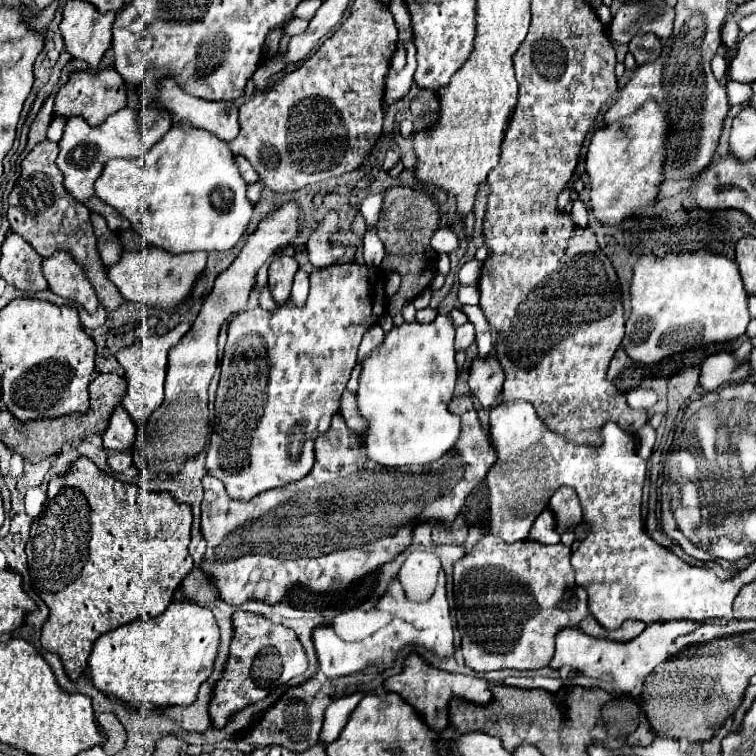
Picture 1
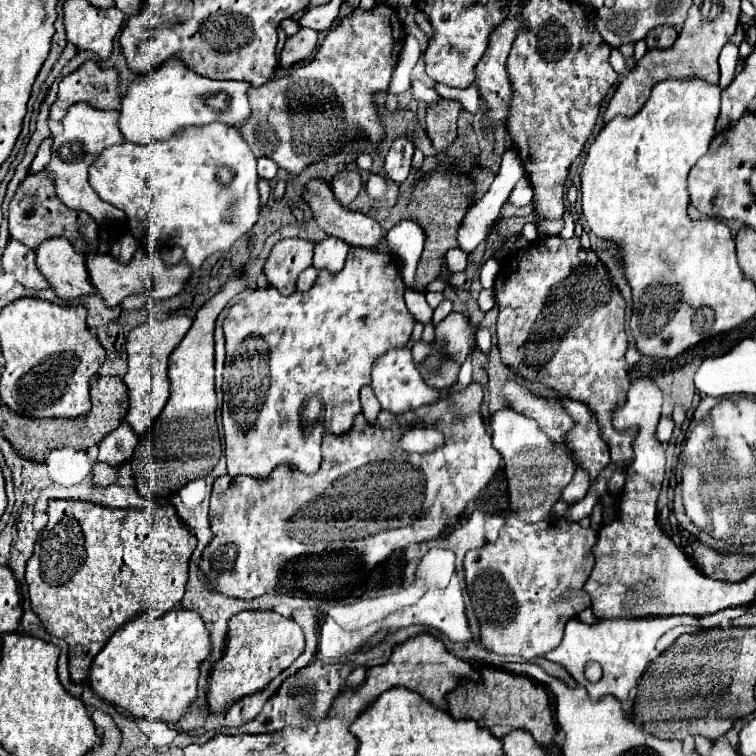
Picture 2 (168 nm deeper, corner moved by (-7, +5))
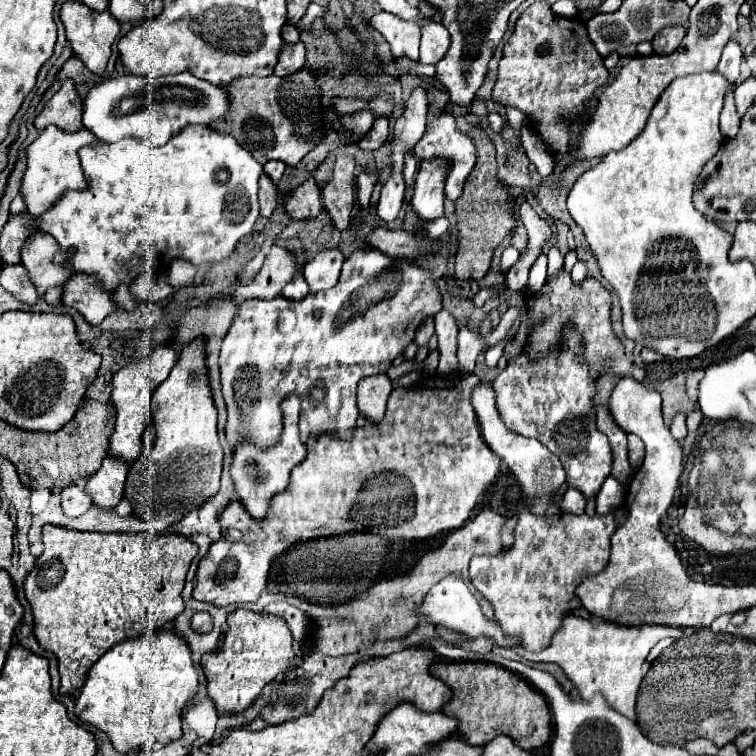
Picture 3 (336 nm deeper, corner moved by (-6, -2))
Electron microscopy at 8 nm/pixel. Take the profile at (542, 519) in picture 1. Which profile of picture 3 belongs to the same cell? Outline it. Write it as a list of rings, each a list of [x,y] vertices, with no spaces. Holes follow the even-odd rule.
[[[612,475],[602,483],[600,493],[596,495],[596,513],[612,513],[622,503],[622,483]]]

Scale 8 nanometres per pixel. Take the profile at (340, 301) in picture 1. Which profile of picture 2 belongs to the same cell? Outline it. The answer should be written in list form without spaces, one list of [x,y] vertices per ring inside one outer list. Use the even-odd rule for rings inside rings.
[[[351,248],[347,254],[347,262],[339,274],[331,274],[329,270],[319,270],[319,276],[311,290],[307,292],[293,292],[289,296],[283,296],[275,288],[255,290],[247,298],[239,300],[231,306],[223,320],[223,332],[225,332],[225,372],[223,372],[223,434],[225,434],[225,458],[227,458],[227,472],[229,476],[255,476],[265,478],[275,466],[279,464],[293,464],[305,474],[315,474],[321,464],[321,438],[323,434],[345,434],[351,430],[355,416],[361,412],[359,404],[359,390],[365,384],[371,384],[371,368],[377,358],[381,358],[391,348],[403,348],[413,332],[415,318],[407,310],[405,304],[405,282],[401,276],[399,262],[385,252],[371,250],[371,248]]]

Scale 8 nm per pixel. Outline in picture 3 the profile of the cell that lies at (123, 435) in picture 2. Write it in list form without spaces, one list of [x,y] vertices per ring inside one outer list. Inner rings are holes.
[[[104,457],[102,467],[86,479],[86,491],[94,499],[98,507],[116,507],[118,499],[124,495],[124,483],[128,475],[126,461],[118,461],[118,457]]]

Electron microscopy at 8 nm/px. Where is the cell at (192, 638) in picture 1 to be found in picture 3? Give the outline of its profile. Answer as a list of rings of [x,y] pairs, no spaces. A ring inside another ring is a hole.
[[[160,629],[152,635],[142,635],[138,639],[126,639],[112,649],[108,649],[98,663],[88,671],[88,679],[76,699],[76,715],[108,733],[112,745],[120,753],[134,749],[152,749],[156,741],[170,743],[182,737],[182,709],[198,691],[198,675],[192,665],[192,653],[186,641],[178,633]]]

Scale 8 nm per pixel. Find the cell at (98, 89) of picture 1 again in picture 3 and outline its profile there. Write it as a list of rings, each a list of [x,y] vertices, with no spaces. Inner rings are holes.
[[[66,79],[60,87],[60,91],[46,103],[42,113],[36,117],[34,125],[38,131],[42,131],[46,125],[58,125],[64,131],[78,131],[82,129],[82,97],[76,91],[76,83],[72,79]]]

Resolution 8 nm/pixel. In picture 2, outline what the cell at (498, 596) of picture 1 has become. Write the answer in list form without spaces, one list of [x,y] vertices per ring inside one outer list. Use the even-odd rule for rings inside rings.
[[[511,516],[499,530],[497,542],[467,552],[465,554],[467,590],[475,614],[479,618],[483,646],[489,652],[503,656],[519,656],[523,660],[545,656],[549,650],[557,648],[567,620],[577,616],[591,602],[589,594],[583,590],[583,584],[587,582],[595,564],[593,555],[595,544],[597,544],[597,532],[591,526],[583,528],[579,522],[573,522],[567,516],[549,516],[533,524]]]

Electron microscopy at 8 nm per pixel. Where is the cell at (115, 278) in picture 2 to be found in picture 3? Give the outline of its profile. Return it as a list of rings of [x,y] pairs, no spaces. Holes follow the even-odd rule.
[[[82,273],[70,277],[62,293],[64,305],[78,309],[90,325],[100,325],[110,311],[118,309],[112,297],[114,293],[98,289],[98,285],[94,285],[94,277],[82,277]]]

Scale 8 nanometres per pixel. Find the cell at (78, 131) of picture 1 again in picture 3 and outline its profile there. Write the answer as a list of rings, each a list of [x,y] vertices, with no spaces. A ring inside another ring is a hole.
[[[50,125],[40,133],[40,137],[26,149],[28,169],[22,179],[22,195],[24,195],[26,209],[30,215],[40,217],[46,209],[50,209],[50,205],[54,205],[54,201],[58,201],[58,197],[62,197],[62,193],[70,189],[74,191],[88,189],[86,177],[80,167],[78,149],[86,145],[96,145],[96,143],[98,143],[98,137],[94,137],[94,133],[90,133],[88,129],[66,133],[64,129]]]

